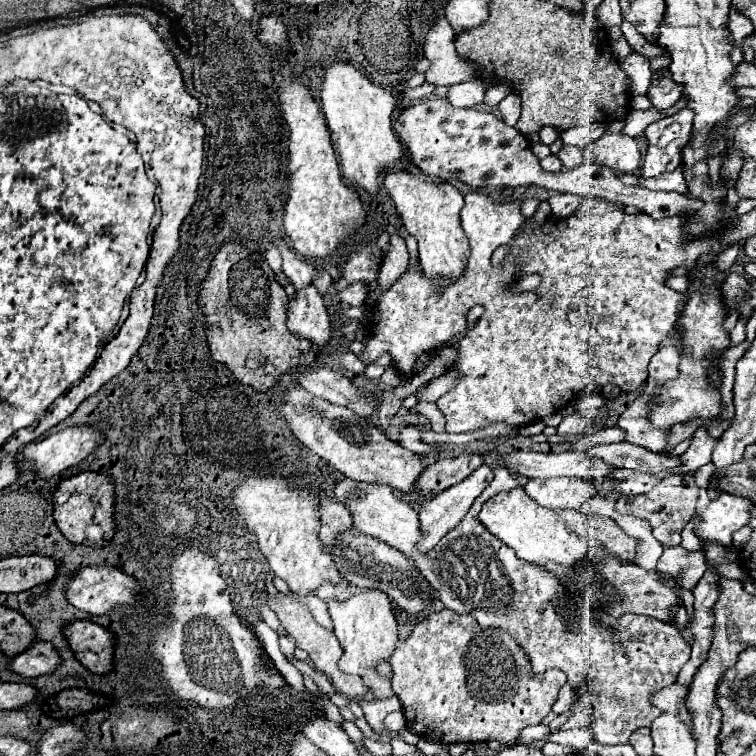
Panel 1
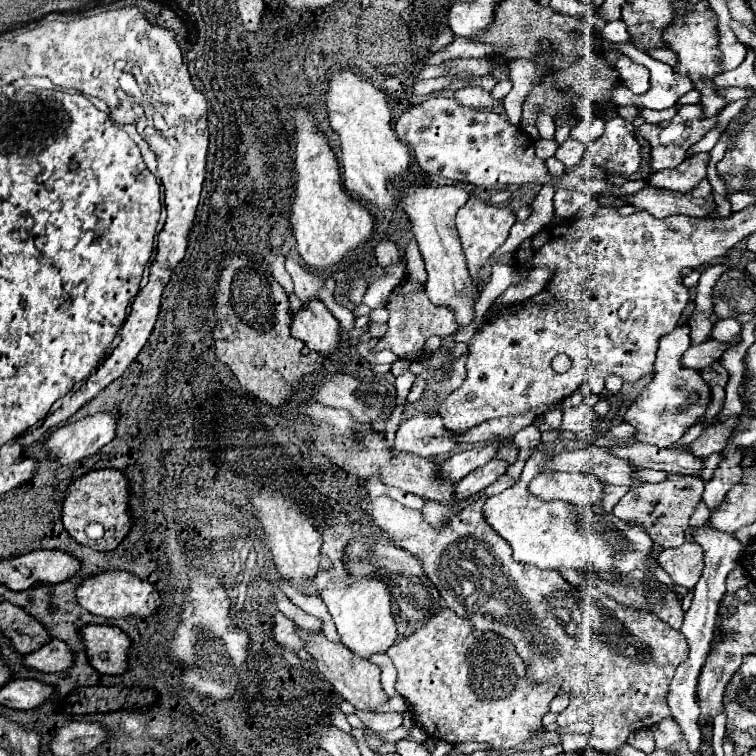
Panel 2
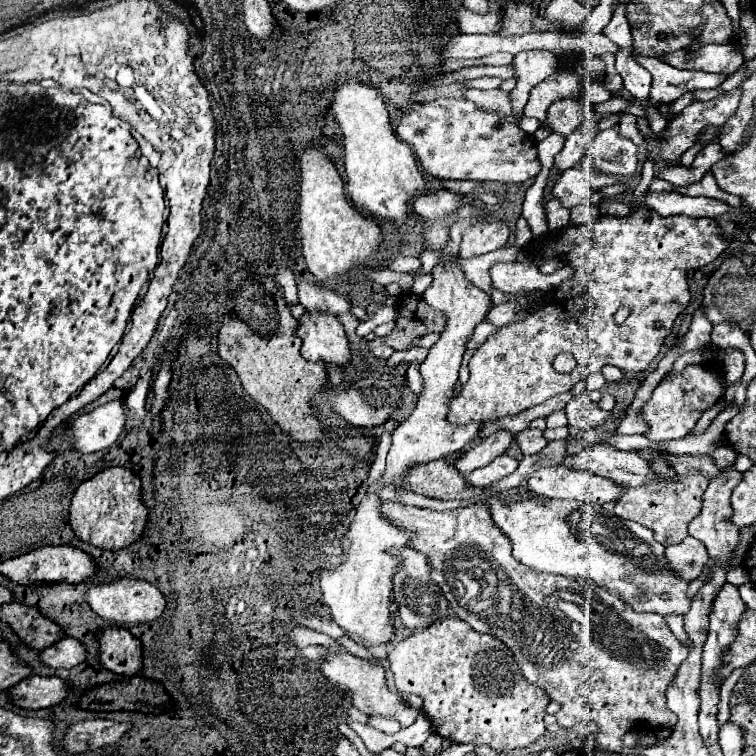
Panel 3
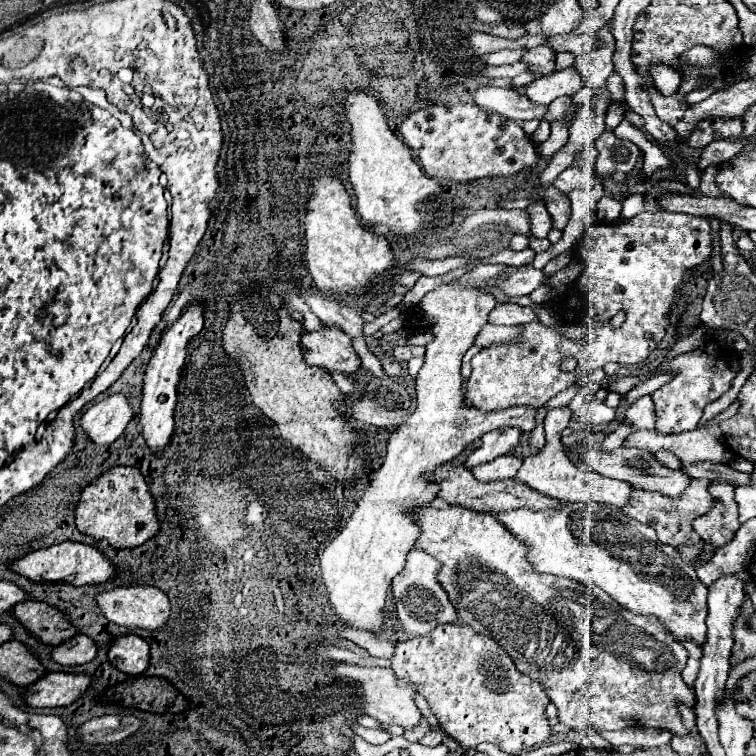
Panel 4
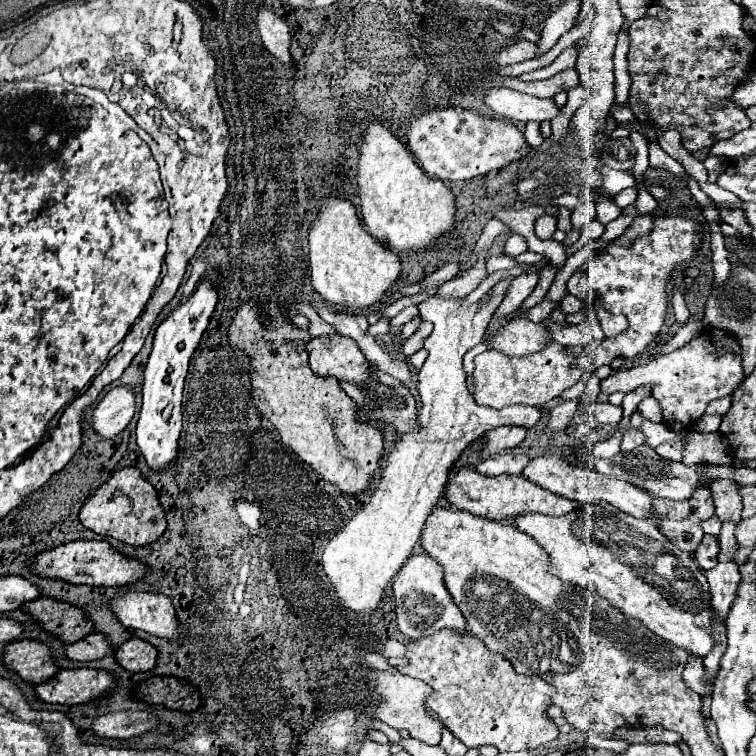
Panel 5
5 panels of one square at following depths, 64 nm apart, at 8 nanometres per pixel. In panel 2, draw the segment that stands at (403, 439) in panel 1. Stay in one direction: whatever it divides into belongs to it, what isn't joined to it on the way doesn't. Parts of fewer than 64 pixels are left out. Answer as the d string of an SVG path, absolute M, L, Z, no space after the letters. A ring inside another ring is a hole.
M422 412L400 424L394 452L404 450L422 458L432 458L450 452L456 446L454 436L456 432L448 432L436 412Z

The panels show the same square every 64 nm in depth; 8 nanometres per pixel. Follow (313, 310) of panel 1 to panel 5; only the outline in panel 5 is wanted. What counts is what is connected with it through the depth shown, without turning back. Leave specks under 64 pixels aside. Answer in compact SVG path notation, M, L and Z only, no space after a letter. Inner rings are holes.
M338 332L322 334L312 338L306 350L310 368L320 376L334 376L358 386L368 378L368 360L352 338L344 338Z

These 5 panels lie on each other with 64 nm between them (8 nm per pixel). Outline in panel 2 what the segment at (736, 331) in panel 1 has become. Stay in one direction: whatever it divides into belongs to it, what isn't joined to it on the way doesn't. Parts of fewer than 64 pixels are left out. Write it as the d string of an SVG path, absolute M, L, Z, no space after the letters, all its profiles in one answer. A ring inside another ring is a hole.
M739 335L729 344L721 344L715 340L708 340L697 346L691 345L681 357L680 364L685 368L701 370L715 361L718 361L725 350L740 343L742 340Z

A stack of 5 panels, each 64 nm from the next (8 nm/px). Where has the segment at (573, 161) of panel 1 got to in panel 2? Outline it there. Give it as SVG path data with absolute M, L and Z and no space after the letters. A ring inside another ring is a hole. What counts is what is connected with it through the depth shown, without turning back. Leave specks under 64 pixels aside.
M566 140L558 150L556 150L556 158L560 160L560 162L564 162L564 166L566 168L574 168L578 162L580 162L580 158L582 158L582 154L584 154L584 144L580 144L580 142L576 142L576 140ZM572 156L574 158L578 158L578 160L572 160Z

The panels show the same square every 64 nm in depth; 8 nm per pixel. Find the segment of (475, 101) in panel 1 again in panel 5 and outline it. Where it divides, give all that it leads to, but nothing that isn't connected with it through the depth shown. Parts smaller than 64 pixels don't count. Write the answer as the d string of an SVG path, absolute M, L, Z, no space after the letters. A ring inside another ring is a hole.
M490 88L484 94L482 102L496 114L516 122L544 122L552 120L560 112L552 100L540 100L536 96L528 96L508 88Z

